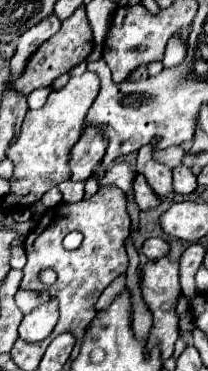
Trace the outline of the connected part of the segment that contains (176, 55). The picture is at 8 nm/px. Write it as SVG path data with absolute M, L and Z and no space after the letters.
M174 38L174 40L170 40L170 44L166 46L166 54L164 54L162 64L164 64L164 68L176 66L178 62L184 60L184 56L186 56L186 44L184 44L182 40Z

